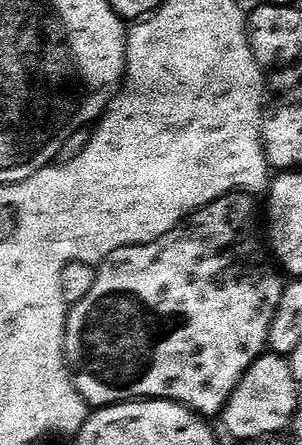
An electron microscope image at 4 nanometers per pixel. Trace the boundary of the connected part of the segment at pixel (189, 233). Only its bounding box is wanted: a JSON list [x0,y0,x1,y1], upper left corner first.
[64,191,286,417]

